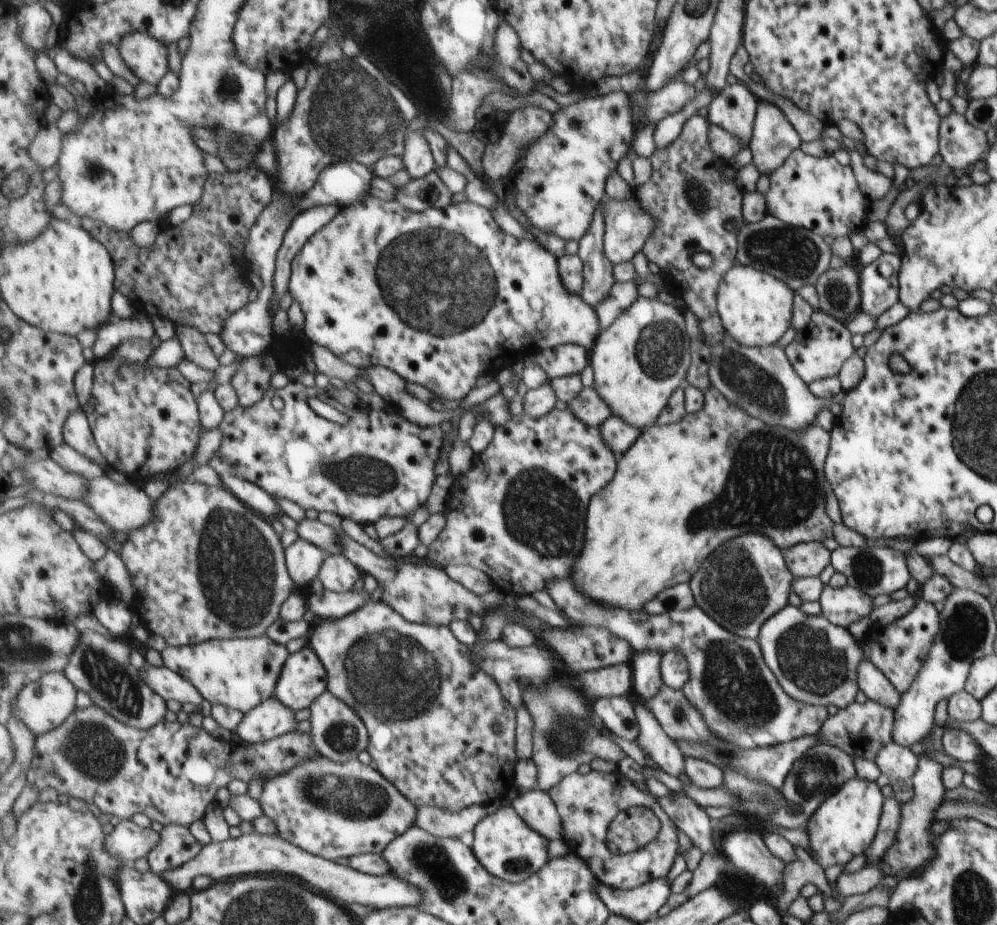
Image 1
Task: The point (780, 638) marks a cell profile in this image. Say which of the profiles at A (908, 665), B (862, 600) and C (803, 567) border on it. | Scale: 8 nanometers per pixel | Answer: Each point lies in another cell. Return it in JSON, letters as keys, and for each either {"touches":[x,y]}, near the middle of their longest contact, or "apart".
{"A":{"touches":[862,650]},"B":{"touches":[832,622]},"C":"apart"}

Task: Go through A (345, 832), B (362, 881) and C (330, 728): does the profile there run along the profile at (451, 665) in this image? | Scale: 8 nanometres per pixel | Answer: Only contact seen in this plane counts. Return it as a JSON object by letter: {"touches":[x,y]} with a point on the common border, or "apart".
{"A":{"touches":[397,788]},"B":"apart","C":{"touches":[357,714]}}

